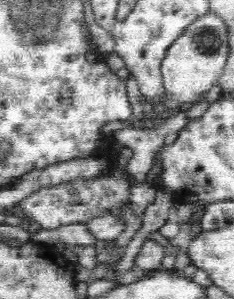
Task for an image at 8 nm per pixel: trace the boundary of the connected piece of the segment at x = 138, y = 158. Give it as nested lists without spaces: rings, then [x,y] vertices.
[[[180,111],[151,130],[134,129],[132,126],[127,126],[115,131],[113,135],[115,141],[129,147],[133,152],[127,165],[127,171],[130,171],[130,174],[139,182],[145,182],[147,173],[153,167],[155,154],[164,144],[163,140],[170,133],[181,132],[189,123],[187,111]]]

